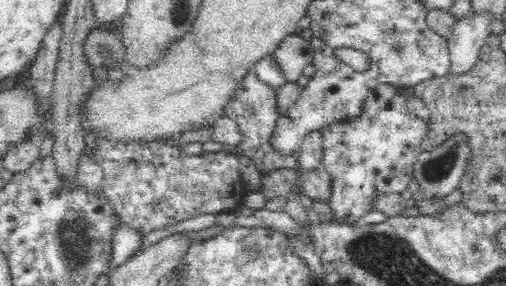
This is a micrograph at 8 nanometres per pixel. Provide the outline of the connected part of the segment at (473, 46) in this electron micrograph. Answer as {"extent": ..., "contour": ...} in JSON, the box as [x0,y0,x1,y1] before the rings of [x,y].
{"extent":[447,16,488,77],"contour":[[[471,16],[457,22],[452,36],[448,39],[448,54],[450,57],[447,77],[458,77],[467,74],[475,68],[480,49],[488,38],[488,20],[480,16]]]}

